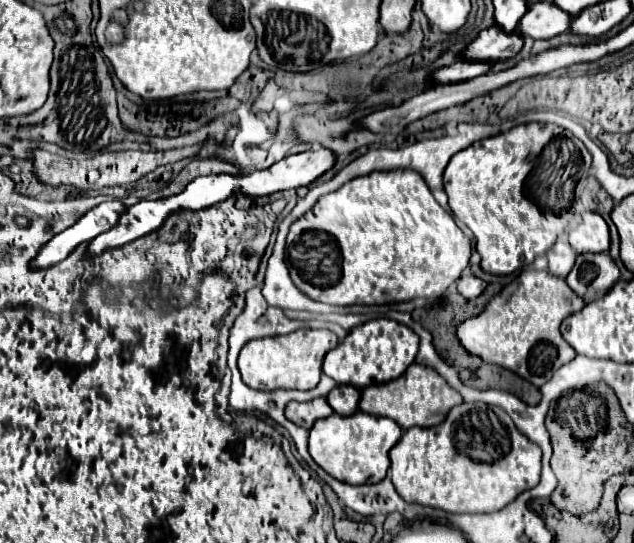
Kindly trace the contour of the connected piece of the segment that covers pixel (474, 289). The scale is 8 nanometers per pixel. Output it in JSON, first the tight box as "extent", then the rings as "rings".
{"extent":[457,272,487,300],"rings":[[[465,272],[465,274],[459,278],[459,282],[457,282],[459,294],[461,294],[463,298],[467,298],[467,300],[477,298],[477,296],[485,290],[485,286],[487,286],[487,284],[485,284],[481,278],[477,278],[477,276],[469,274],[469,272]]]}

